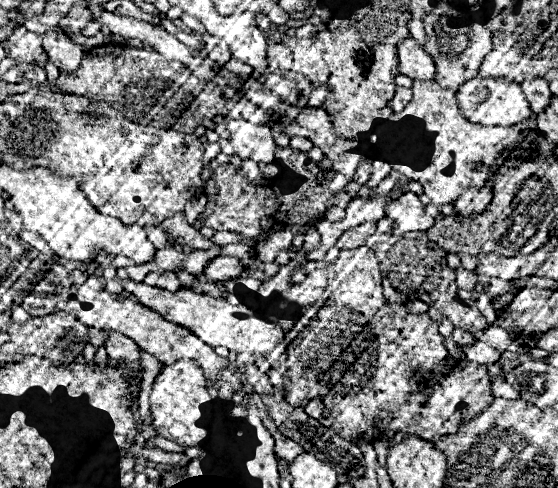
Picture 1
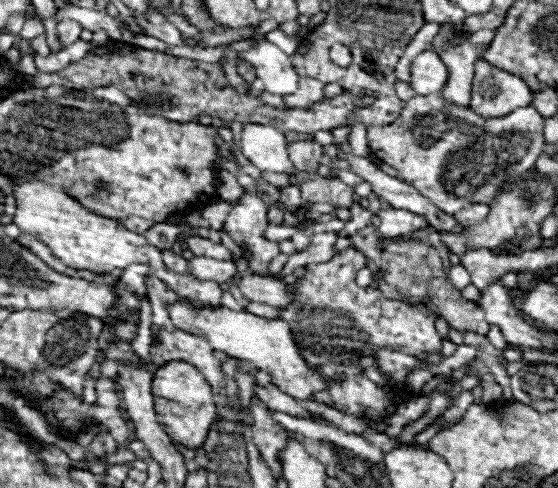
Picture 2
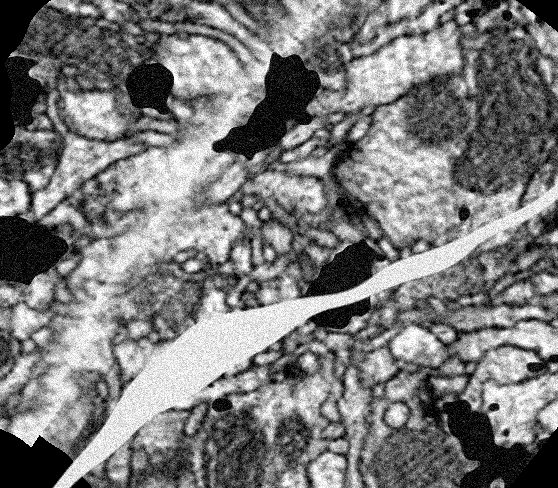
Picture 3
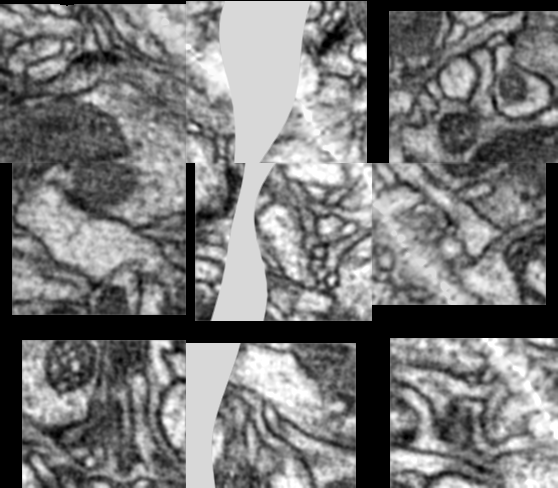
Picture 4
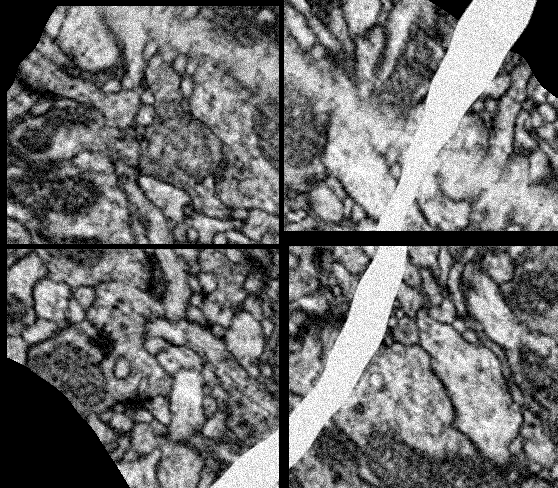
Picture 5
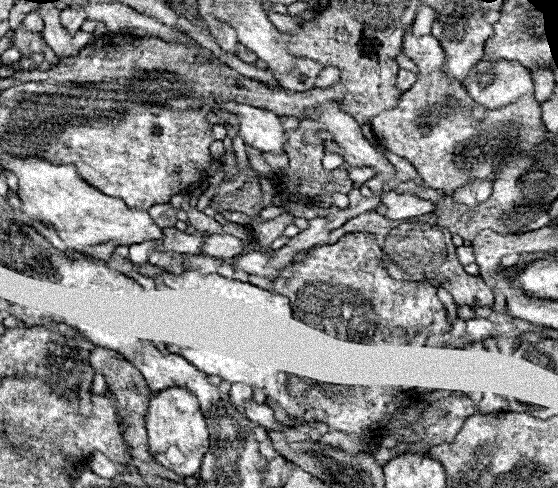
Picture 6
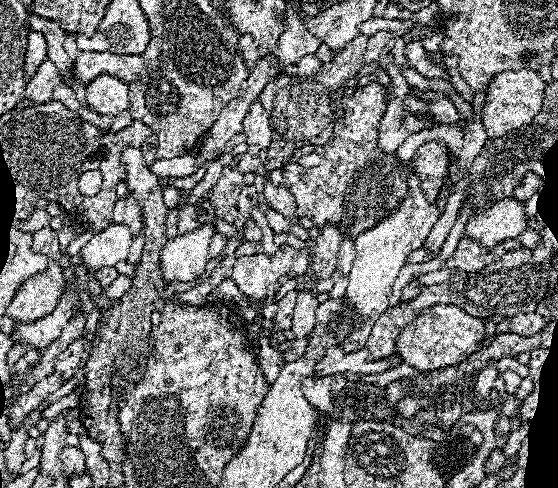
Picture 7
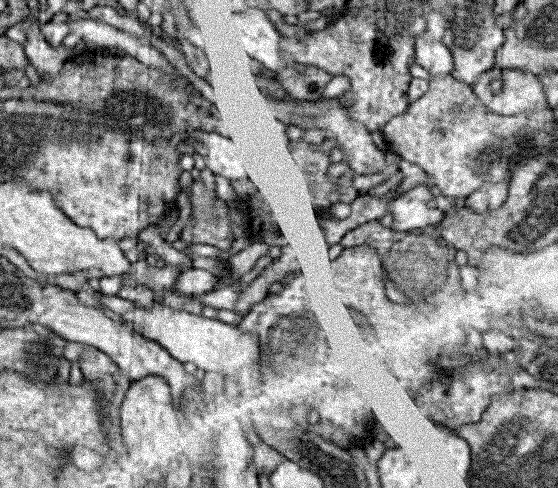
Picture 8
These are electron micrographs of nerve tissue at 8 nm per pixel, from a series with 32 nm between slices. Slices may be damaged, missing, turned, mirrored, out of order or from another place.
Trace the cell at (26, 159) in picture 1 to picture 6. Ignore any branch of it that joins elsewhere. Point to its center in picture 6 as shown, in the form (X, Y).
(143, 154)

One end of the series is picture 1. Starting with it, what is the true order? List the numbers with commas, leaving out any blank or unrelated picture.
1, 8, 6, 5, 2, 7, 4, 3

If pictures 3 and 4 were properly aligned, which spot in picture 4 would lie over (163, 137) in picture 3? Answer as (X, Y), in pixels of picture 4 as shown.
(267, 416)

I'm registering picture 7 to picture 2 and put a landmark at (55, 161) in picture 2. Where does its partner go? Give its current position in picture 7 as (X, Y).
(198, 469)

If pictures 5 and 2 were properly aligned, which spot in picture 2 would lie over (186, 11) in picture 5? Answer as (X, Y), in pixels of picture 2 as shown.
(463, 393)

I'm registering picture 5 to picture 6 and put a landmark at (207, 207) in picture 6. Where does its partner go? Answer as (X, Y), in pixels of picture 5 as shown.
(335, 296)

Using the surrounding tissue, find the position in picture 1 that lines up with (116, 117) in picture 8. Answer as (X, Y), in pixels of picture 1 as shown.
(137, 107)

